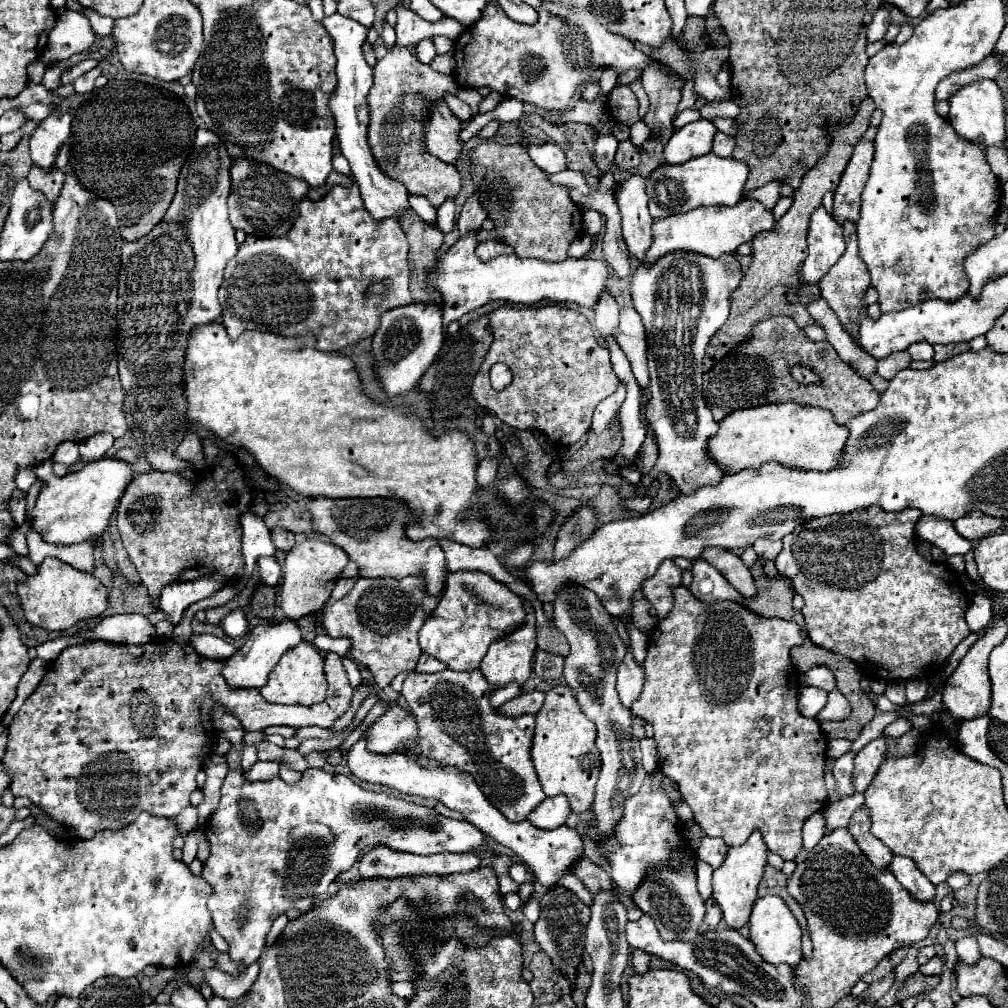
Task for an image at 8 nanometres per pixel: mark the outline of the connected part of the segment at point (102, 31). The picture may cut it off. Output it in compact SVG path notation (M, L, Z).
M82 8L84 16L90 20L92 30L98 34L98 36L110 36L114 26L114 20L112 18L104 18L100 16L98 12L94 12L92 8Z

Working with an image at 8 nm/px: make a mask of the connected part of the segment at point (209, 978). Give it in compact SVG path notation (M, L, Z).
M256 960L254 964L250 964L246 968L246 972L240 976L240 978L234 978L226 972L220 972L216 968L194 968L190 966L188 968L188 974L186 974L186 980L192 984L192 986L202 986L202 984L208 984L212 988L214 994L218 996L224 996L224 998L238 998L242 994L246 994L246 990L250 990L252 982L256 980L258 976L258 968L260 968L260 960Z

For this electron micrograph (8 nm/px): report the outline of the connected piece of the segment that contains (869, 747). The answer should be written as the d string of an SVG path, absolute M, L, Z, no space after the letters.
M872 740L856 754L854 772L852 772L854 792L864 792L868 788L872 774L876 772L878 764L884 758L884 752L886 752L886 742L884 740Z

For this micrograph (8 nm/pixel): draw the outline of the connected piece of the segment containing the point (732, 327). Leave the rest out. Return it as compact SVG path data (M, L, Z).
M866 96L860 102L860 108L858 108L854 120L844 130L834 130L834 136L828 144L828 152L814 164L814 168L810 168L802 176L800 186L794 190L794 202L788 208L788 212L776 222L774 230L760 232L752 240L752 248L754 248L752 262L750 262L740 286L732 294L732 308L730 308L730 316L728 316L726 324L722 326L722 330L718 330L710 338L710 344L706 348L706 356L704 356L704 370L710 370L734 346L738 346L742 340L746 340L750 336L752 326L760 320L768 320L776 315L785 315L793 318L800 328L804 328L808 322L812 322L813 319L806 306L800 303L788 304L786 294L800 286L798 264L802 264L802 260L808 256L806 254L806 234L808 234L808 226L810 226L810 216L822 204L822 196L826 192L836 190L840 176L852 156L854 144L858 142L858 138L866 132L866 128L870 124L870 114L874 112L874 108L876 108L874 100L870 100Z

